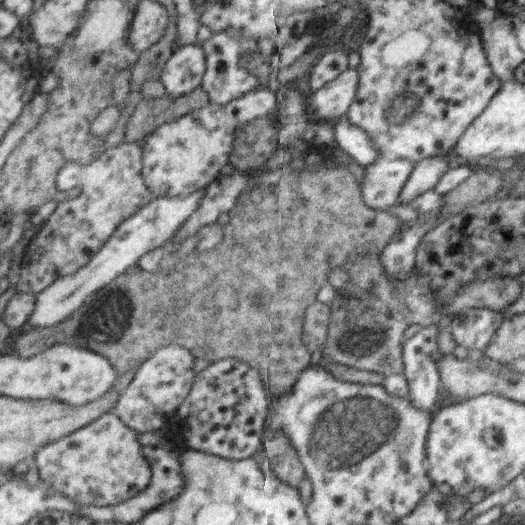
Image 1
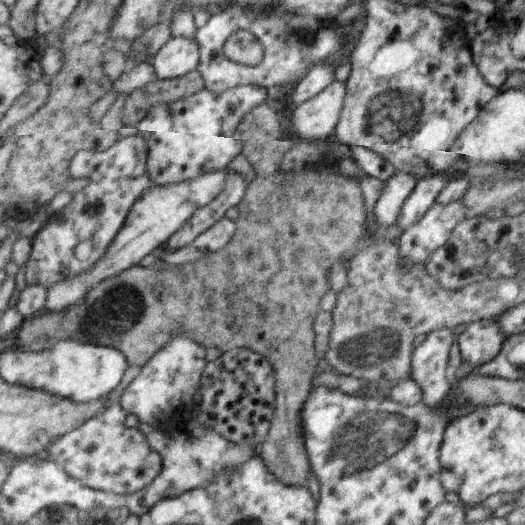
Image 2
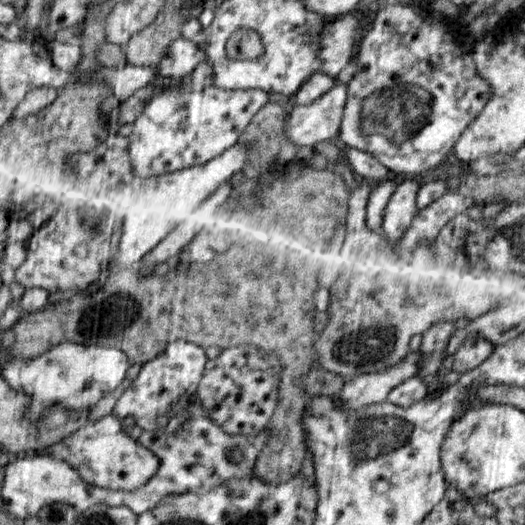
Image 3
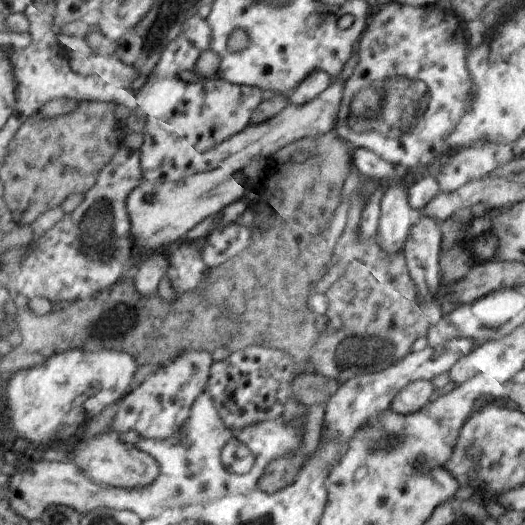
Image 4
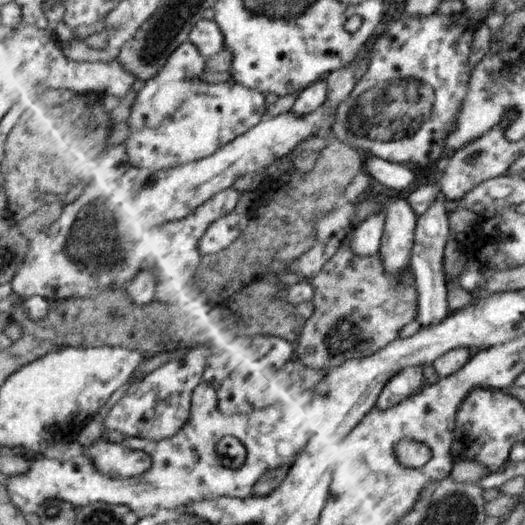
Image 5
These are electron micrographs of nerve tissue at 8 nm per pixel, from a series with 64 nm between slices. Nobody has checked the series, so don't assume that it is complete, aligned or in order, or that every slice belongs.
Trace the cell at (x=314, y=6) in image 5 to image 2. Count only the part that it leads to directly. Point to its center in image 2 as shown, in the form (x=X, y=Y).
(x=293, y=46)

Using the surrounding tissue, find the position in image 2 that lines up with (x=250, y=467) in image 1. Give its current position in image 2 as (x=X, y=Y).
(x=258, y=458)

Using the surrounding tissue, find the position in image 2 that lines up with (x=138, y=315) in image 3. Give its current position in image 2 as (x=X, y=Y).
(x=141, y=314)

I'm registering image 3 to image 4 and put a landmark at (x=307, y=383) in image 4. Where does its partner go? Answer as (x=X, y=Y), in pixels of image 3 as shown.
(x=304, y=378)

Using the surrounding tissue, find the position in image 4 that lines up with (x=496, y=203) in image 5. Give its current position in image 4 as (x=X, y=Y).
(x=491, y=200)

